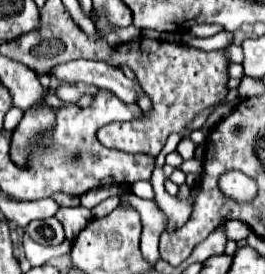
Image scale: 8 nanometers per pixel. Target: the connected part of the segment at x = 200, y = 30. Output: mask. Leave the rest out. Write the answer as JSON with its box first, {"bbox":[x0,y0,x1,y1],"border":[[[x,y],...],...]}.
{"bbox":[191,25,223,37],"border":[[[195,25],[195,27],[191,27],[191,33],[197,37],[209,37],[209,35],[219,33],[221,29],[223,29],[221,25]]]}

